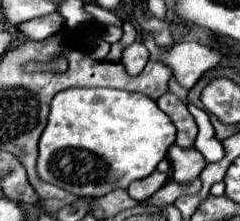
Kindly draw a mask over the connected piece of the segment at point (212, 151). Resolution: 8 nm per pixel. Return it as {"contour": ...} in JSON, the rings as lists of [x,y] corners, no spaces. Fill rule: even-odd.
{"contour":[[[188,103],[188,111],[192,113],[196,125],[198,125],[198,135],[196,135],[196,141],[194,141],[194,147],[204,155],[204,159],[208,163],[216,163],[224,157],[224,147],[222,143],[216,139],[216,135],[210,131],[210,119],[208,119],[208,113],[198,109],[196,105]]]}

